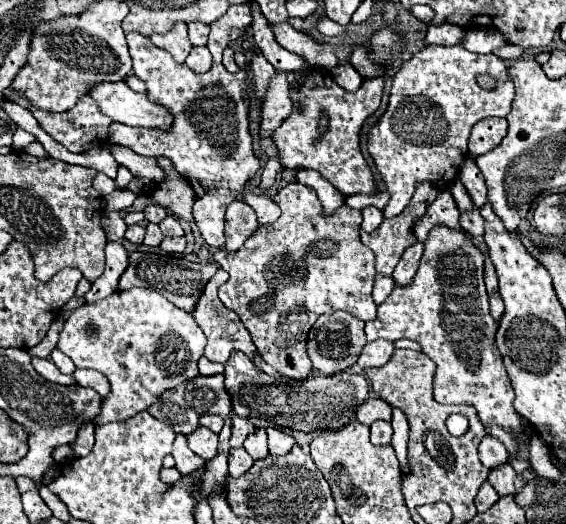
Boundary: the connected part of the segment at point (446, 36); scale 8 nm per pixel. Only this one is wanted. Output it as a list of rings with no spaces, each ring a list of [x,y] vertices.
[[[442,23],[440,27],[430,27],[424,35],[424,45],[442,45],[442,47],[452,47],[452,45],[462,45],[464,43],[466,29],[456,27],[452,23]]]

